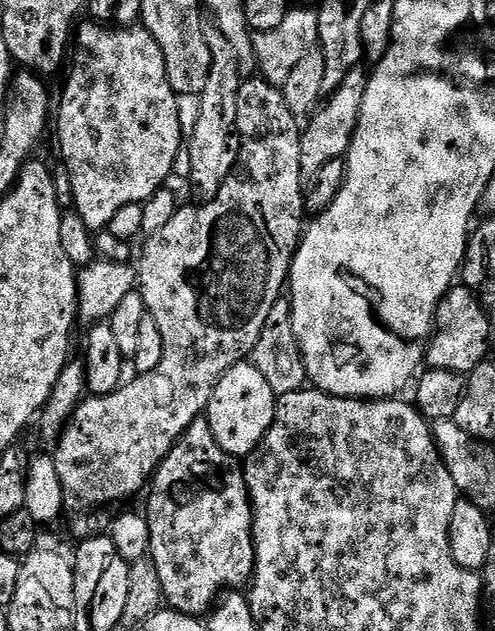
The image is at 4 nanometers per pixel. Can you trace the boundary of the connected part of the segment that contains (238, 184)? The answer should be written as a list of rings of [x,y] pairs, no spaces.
[[[263,77],[245,78],[238,89],[238,121],[236,133],[240,136],[240,152],[234,169],[226,177],[222,189],[213,199],[201,202],[201,207],[181,206],[179,211],[170,217],[170,221],[164,228],[158,229],[158,233],[147,236],[143,241],[144,252],[138,262],[138,290],[144,298],[144,304],[148,307],[148,315],[158,325],[158,333],[162,333],[162,361],[150,373],[137,374],[136,379],[129,378],[117,391],[109,395],[97,395],[88,397],[76,406],[76,412],[71,415],[64,430],[55,440],[54,458],[58,469],[58,481],[62,481],[62,497],[64,498],[63,518],[68,519],[68,527],[77,535],[77,540],[83,541],[93,537],[100,537],[111,528],[113,520],[117,518],[120,506],[127,499],[132,499],[140,490],[143,492],[149,486],[150,480],[155,476],[157,467],[172,451],[178,440],[184,436],[186,430],[195,419],[201,418],[207,412],[208,402],[212,396],[212,390],[216,382],[224,376],[234,365],[245,362],[251,356],[255,346],[258,345],[259,334],[262,333],[270,309],[274,303],[282,298],[288,282],[288,271],[292,267],[292,257],[300,245],[302,223],[300,218],[305,218],[304,192],[305,184],[300,174],[300,137],[302,127],[297,116],[286,109],[286,97],[283,90],[275,83],[267,83]]]

